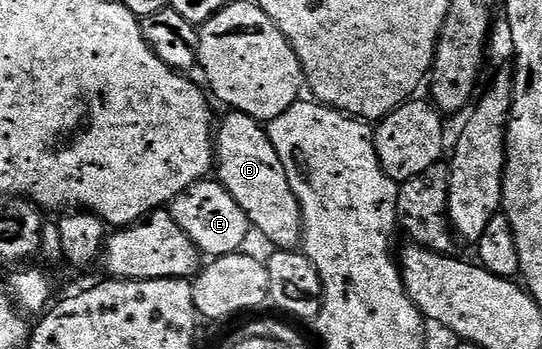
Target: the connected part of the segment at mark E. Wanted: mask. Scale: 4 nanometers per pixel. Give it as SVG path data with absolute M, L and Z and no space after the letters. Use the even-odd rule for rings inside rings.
M205 179L194 183L186 191L182 191L172 201L170 206L172 217L190 235L190 239L200 248L205 258L215 259L225 257L231 253L241 252L248 241L250 226L246 211L234 203L234 195L225 185L216 179Z

